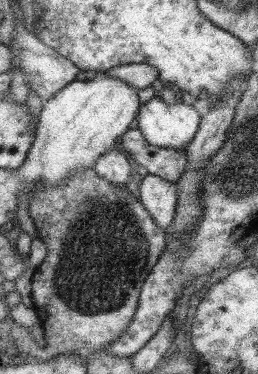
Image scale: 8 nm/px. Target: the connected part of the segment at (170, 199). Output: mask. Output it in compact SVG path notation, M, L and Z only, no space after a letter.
M151 174L141 179L138 201L154 223L164 231L167 226L171 225L173 215L175 215L178 199L176 188L171 185L171 182L163 181Z

